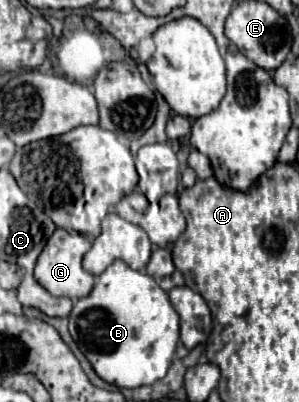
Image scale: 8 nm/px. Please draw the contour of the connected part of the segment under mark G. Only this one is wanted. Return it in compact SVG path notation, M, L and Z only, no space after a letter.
M58 228L52 234L52 238L46 242L46 246L44 246L44 250L42 250L42 254L36 262L36 268L34 268L36 280L50 294L56 294L56 296L66 296L66 298L72 298L72 300L88 296L92 292L92 286L94 286L94 276L82 268L82 256L90 250L90 246L92 244L84 234Z

